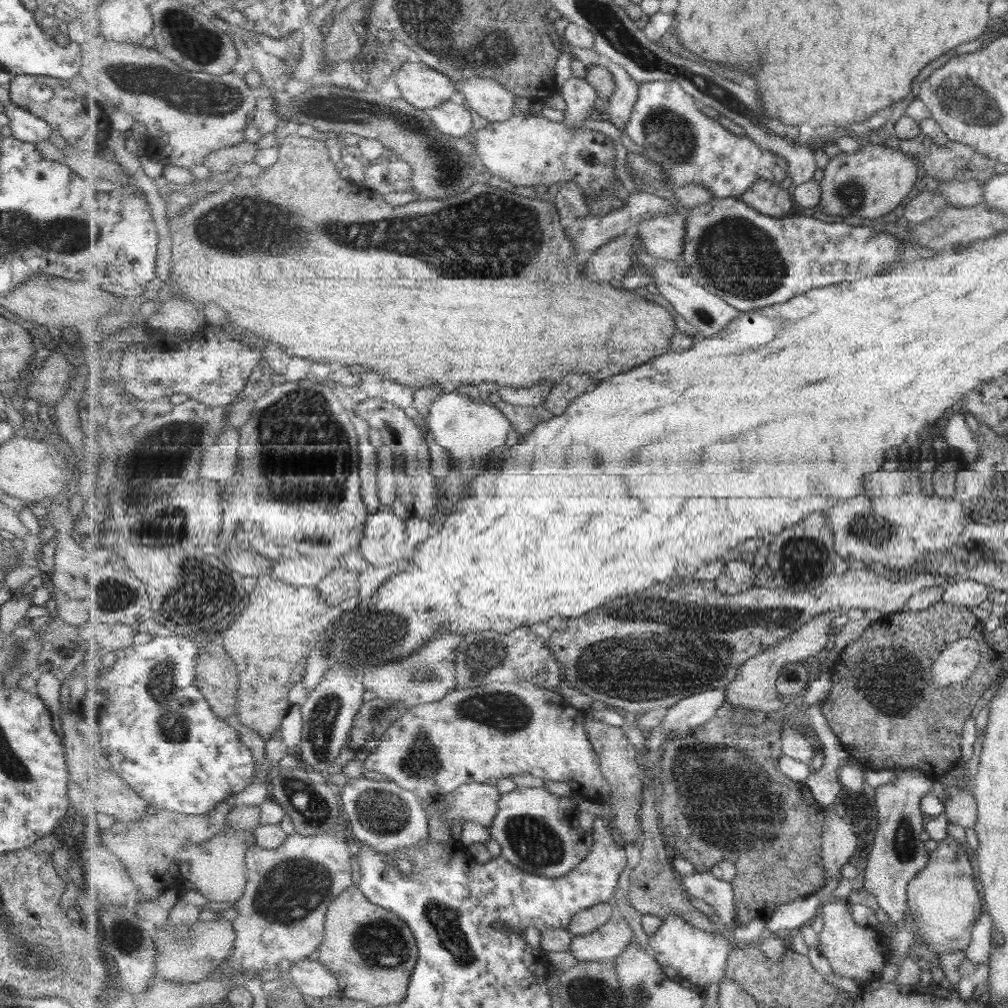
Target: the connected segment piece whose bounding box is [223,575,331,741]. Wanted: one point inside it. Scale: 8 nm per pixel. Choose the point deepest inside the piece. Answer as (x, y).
(270, 642)

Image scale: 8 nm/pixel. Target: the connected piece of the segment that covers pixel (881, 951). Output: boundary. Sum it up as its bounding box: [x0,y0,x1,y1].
[817,900,890,986]

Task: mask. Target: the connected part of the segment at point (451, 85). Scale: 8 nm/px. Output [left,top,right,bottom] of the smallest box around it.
[386,60,458,109]

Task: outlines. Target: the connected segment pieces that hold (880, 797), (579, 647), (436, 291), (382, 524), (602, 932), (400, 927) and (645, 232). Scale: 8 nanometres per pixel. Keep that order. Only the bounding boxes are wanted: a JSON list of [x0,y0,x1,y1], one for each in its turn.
[[863,768,933,926],[546,567,950,716],[167,134,677,393],[360,504,406,566],[570,918,634,962],[319,885,417,1007],[637,206,688,260]]

